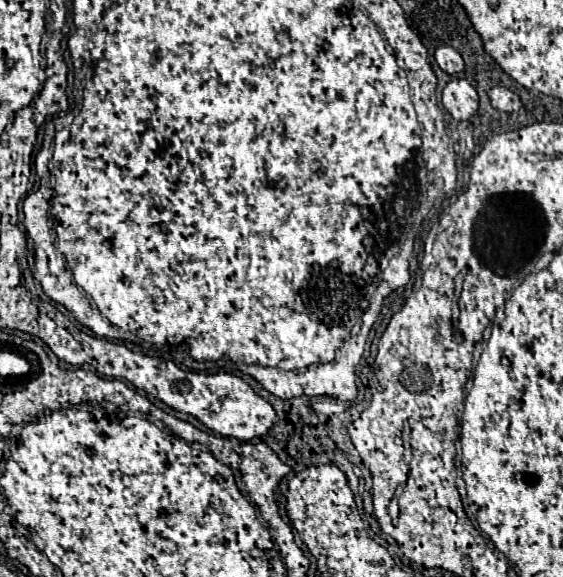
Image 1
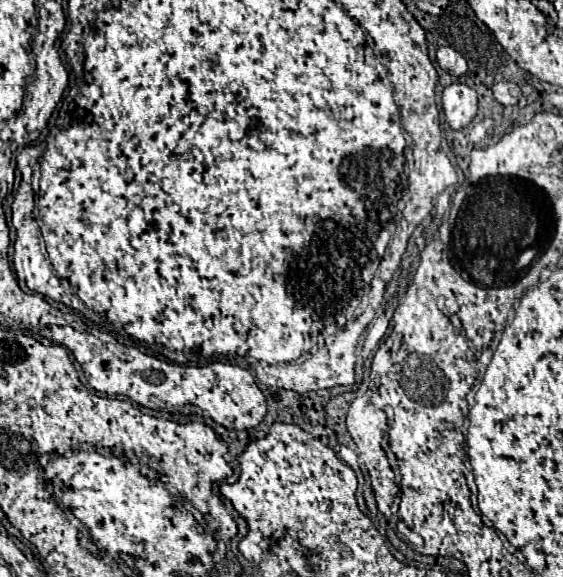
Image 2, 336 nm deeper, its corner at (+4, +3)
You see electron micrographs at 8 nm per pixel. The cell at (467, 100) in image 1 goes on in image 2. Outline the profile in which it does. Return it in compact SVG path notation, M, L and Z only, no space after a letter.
M450 84L442 92L442 108L446 114L446 122L454 128L466 128L476 116L478 96L466 84Z

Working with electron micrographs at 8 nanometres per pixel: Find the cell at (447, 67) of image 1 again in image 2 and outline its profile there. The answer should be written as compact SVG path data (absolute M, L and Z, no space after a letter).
M450 46L438 48L436 60L438 60L438 66L440 66L444 72L452 74L452 76L462 76L462 74L466 74L466 70L468 70L466 60L462 58L462 54L456 52L456 50L450 48Z

